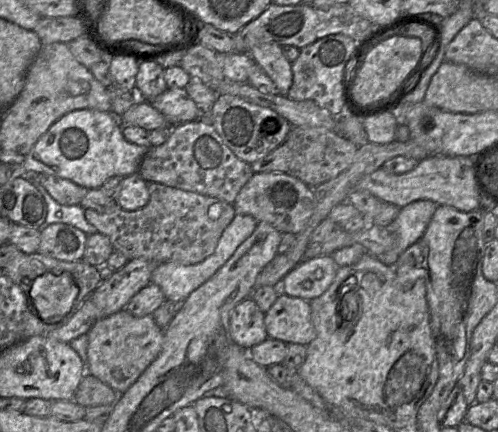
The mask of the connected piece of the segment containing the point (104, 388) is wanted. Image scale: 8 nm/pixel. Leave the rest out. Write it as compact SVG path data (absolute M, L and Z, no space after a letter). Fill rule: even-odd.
M86 373L80 381L73 401L84 407L115 404L118 393L97 377Z

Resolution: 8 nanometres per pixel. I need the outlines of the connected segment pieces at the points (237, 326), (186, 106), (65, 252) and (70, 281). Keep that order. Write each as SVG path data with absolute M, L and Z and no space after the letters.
M250 297L238 303L230 313L229 330L233 343L244 350L268 338L263 313Z
M167 88L151 105L166 119L169 126L176 126L203 117L203 111L190 98L185 88Z
M65 223L43 225L38 252L62 261L83 259L88 235Z
M69 272L38 276L30 289L30 297L38 317L45 324L60 322L71 310L79 288Z

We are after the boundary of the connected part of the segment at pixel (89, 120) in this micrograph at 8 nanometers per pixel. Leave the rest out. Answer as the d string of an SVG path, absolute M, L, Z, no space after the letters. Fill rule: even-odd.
M92 109L71 111L37 140L21 166L17 166L20 169L17 175L53 175L87 189L99 189L114 176L126 177L137 173L148 148L128 142L121 130L122 124L111 112Z

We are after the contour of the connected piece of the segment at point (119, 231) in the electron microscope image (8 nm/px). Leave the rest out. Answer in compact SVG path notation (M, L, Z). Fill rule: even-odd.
M148 183L147 186L149 201L143 208L127 211L117 206L106 213L85 209L86 220L98 233L110 239L114 251L121 252L128 260L145 258L159 264L194 265L211 256L223 231L236 215L233 205L159 183Z

